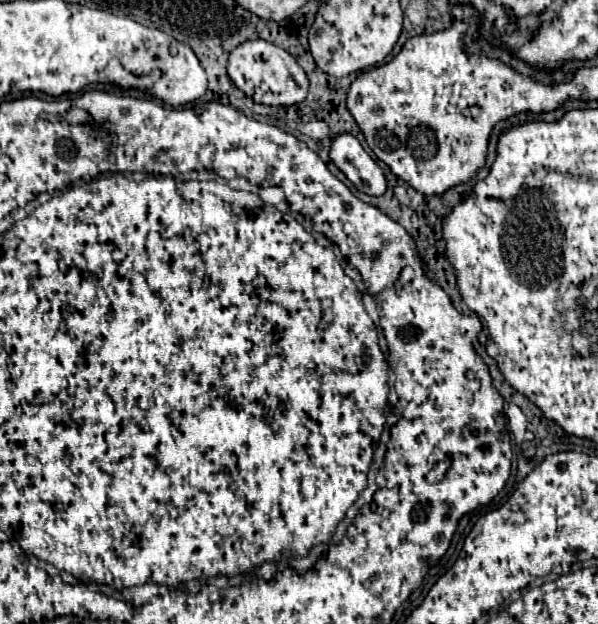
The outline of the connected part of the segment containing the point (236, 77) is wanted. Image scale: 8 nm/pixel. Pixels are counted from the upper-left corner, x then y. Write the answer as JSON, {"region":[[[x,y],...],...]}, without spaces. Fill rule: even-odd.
{"region":[[[262,39],[242,42],[230,52],[228,76],[246,96],[266,106],[292,106],[302,102],[308,94],[308,76],[298,66],[294,56]]]}

